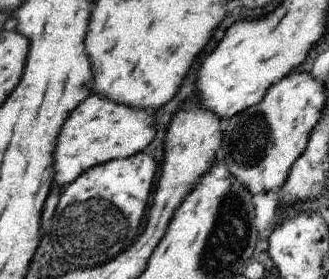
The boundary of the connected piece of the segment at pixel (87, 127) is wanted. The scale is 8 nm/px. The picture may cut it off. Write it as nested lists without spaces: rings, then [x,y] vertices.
[[[91,94],[83,104],[79,104],[79,108],[75,108],[75,112],[71,112],[71,116],[67,116],[67,124],[63,124],[63,132],[59,132],[59,148],[55,148],[55,182],[65,188],[83,172],[99,164],[141,154],[145,146],[153,142],[153,134],[153,116],[145,110],[129,108],[127,104]]]

